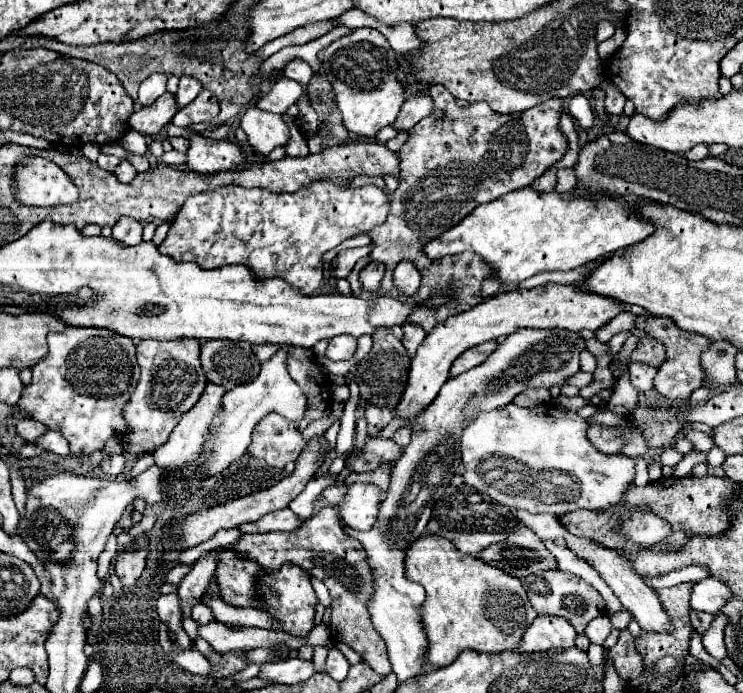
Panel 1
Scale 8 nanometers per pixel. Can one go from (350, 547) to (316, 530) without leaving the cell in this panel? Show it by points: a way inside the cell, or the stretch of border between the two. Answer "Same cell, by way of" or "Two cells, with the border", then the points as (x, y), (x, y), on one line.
Same cell, by way of (333, 543)

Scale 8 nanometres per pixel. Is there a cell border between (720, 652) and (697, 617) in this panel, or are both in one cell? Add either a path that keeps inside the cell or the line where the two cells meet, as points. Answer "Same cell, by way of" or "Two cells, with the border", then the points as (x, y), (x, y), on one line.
Two cells, with the border (702, 634), (706, 633), (706, 630), (708, 630), (708, 628), (710, 627), (710, 624), (714, 619), (714, 615)

